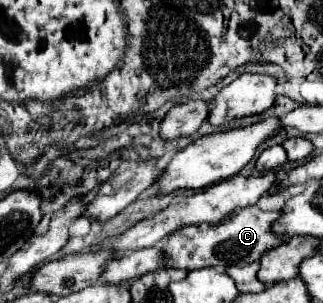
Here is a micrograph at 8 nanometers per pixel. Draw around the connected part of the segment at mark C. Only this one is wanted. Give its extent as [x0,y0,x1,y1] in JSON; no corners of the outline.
[165,206,289,268]

